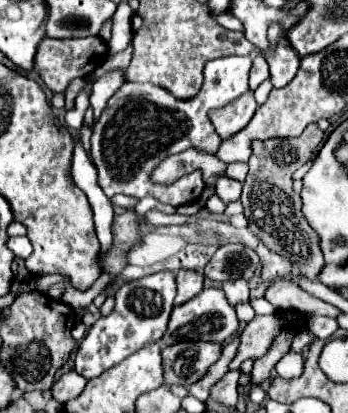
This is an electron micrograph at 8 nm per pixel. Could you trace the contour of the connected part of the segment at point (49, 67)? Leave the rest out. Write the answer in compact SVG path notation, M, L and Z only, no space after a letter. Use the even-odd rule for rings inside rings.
M45 37L37 49L35 69L39 71L41 79L45 81L45 85L51 91L63 93L75 77L91 75L105 61L107 51L109 51L109 47L101 37L83 37L83 39L51 39L51 37Z

